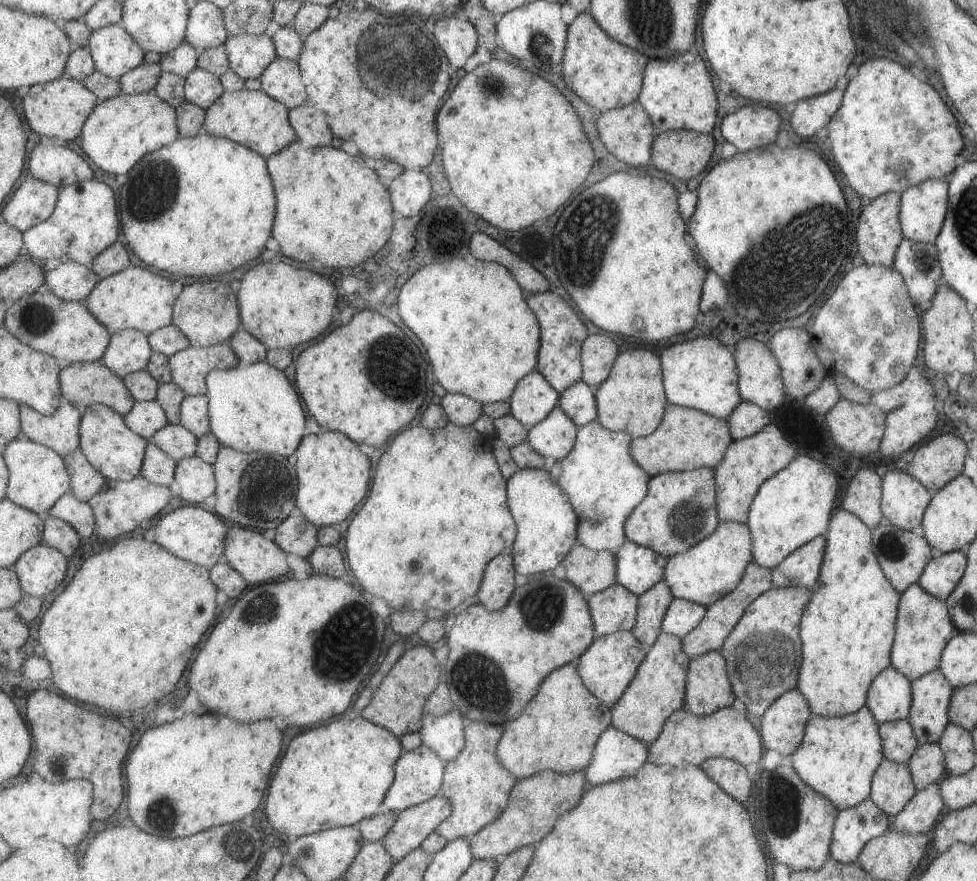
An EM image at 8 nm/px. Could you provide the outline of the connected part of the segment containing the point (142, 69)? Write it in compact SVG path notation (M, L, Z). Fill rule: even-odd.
M160 62L139 65L120 78L123 92L136 95L155 91L164 71Z

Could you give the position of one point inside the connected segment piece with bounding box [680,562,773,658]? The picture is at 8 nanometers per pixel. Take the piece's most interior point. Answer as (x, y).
(720, 617)

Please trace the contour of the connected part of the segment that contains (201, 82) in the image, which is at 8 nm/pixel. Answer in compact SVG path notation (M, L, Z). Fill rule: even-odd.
M197 68L186 76L186 100L204 108L211 108L223 96L222 77Z

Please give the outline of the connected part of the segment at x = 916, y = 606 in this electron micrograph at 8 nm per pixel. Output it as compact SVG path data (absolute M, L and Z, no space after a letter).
M911 583L901 594L895 619L895 634L890 650L890 664L907 680L914 681L938 668L940 654L947 641L958 633L951 622L946 604Z

